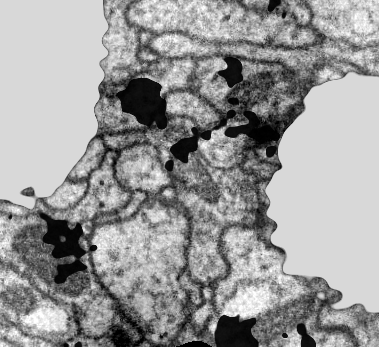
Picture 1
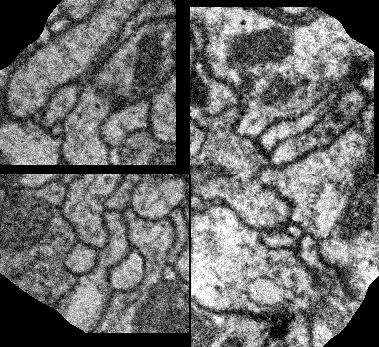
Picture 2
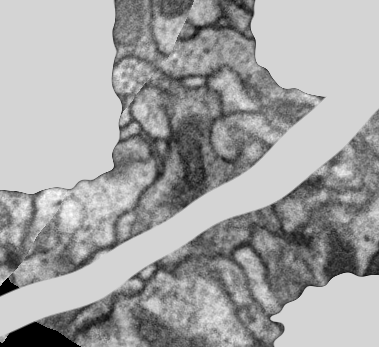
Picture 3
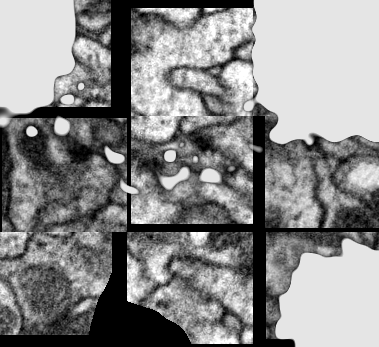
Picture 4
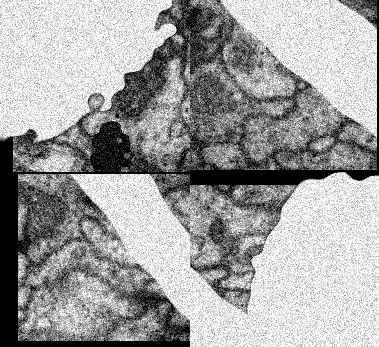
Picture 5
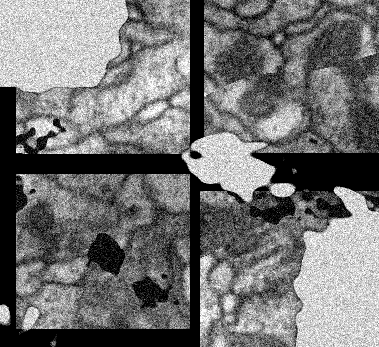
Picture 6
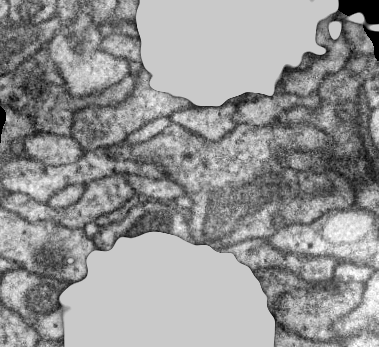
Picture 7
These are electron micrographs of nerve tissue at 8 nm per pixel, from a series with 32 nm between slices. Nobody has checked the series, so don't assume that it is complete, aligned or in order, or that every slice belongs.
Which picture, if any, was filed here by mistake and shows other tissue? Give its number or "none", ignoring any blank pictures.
none

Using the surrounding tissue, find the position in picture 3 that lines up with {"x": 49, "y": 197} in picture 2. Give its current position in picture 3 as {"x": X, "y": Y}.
{"x": 143, "y": 43}

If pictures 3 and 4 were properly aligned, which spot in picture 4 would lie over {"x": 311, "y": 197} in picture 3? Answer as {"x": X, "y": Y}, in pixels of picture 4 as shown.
{"x": 92, "y": 198}

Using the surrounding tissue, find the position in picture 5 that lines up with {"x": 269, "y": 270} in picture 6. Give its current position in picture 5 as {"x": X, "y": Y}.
{"x": 61, "y": 262}

